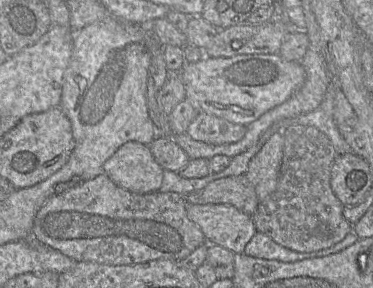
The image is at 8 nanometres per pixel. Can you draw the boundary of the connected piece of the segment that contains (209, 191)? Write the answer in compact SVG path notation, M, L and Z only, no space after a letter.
M245 174L217 179L183 197L193 205L232 205L252 217L259 205L255 188Z

